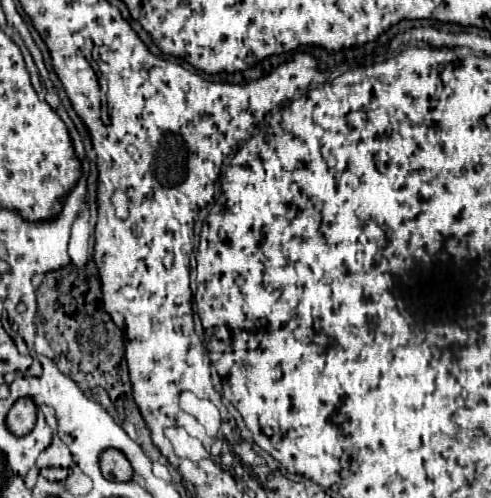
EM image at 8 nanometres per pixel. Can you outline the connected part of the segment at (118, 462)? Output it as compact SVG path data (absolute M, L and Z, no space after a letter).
M113 448L101 454L101 472L107 480L113 480L113 482L127 482L133 478L133 468L129 460L119 450L113 450Z

